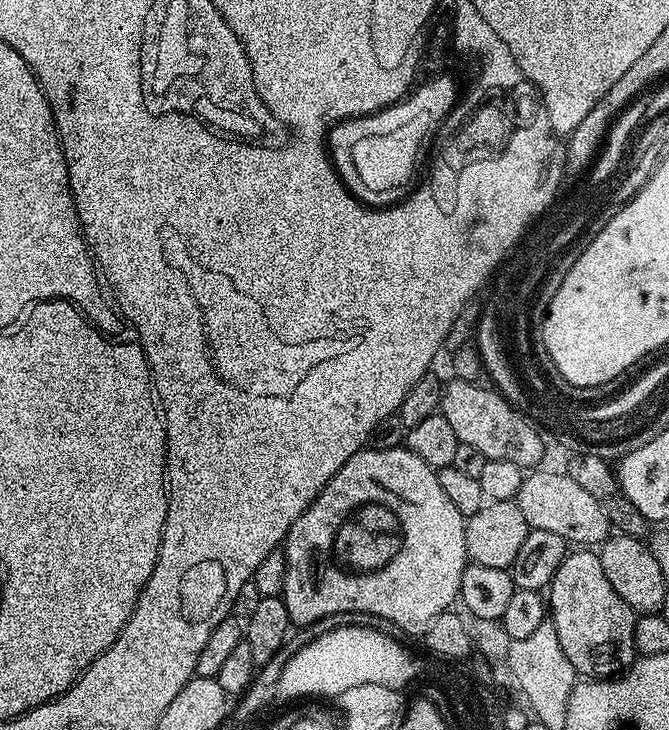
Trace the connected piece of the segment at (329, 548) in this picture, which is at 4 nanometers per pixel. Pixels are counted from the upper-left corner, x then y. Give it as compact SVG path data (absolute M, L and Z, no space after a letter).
M404 446L390 450L365 447L358 454L354 454L354 458L350 458L350 462L346 462L346 466L342 466L342 470L334 474L334 478L330 478L330 482L320 491L318 498L314 498L312 505L301 514L298 522L290 526L288 536L284 539L282 551L286 562L286 578L282 599L288 611L289 621L293 625L303 626L318 622L318 618L326 618L330 614L361 612L374 614L378 618L386 618L386 622L394 622L394 626L402 626L402 630L406 630L409 637L419 637L428 631L430 622L434 622L438 614L449 611L457 603L462 574L470 562L466 554L465 519L466 517L454 506L454 502L450 502L450 498L443 492L442 485L438 483L436 477L436 469L422 462L418 454L408 451Z

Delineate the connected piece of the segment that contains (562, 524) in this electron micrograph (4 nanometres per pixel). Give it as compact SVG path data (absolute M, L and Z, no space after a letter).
M529 471L514 497L514 503L518 510L522 510L522 518L526 518L529 529L550 530L550 534L558 534L576 546L603 544L610 535L609 509L563 471L540 471Z

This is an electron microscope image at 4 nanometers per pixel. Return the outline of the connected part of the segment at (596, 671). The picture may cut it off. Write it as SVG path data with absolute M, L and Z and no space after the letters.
M569 551L546 589L546 604L562 653L581 677L615 678L637 660L634 646L637 613L614 594L614 586L610 586L595 551Z

